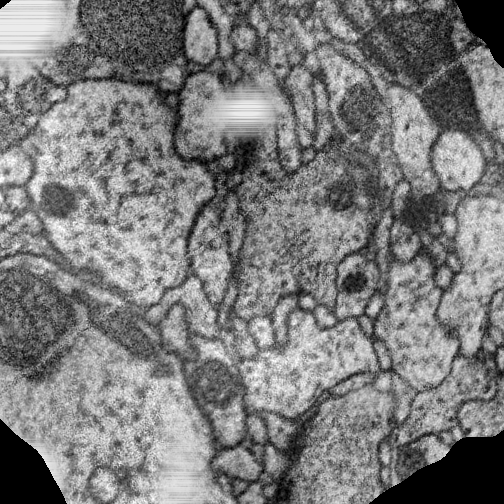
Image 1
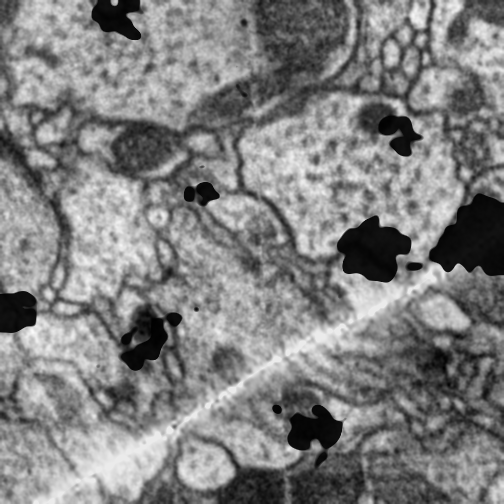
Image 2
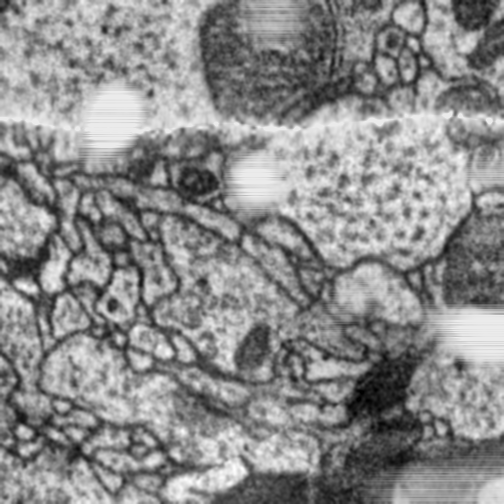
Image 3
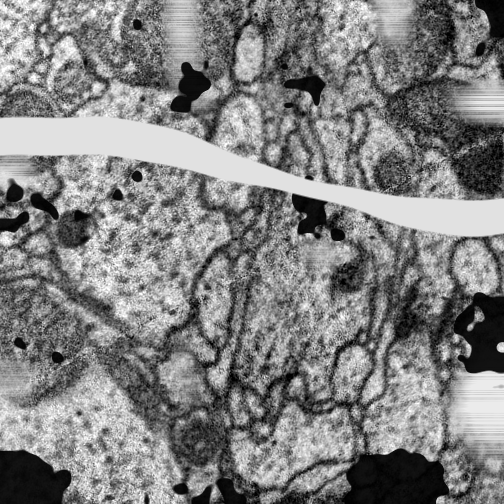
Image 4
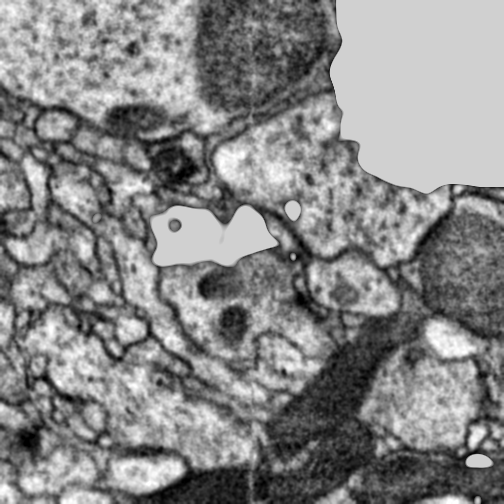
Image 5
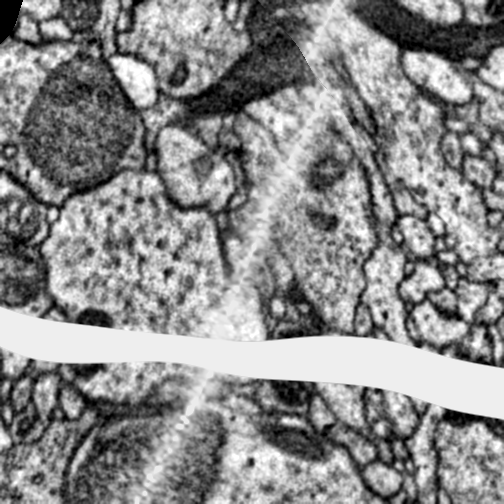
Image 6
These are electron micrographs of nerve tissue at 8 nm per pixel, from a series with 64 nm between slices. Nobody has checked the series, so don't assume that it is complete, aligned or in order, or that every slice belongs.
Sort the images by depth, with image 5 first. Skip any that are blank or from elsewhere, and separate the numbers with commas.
5, 6, 3, 4, 1, 2

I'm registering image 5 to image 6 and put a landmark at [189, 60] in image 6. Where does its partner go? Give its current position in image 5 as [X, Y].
[405, 381]

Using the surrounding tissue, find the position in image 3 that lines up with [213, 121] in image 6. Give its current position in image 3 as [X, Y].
[383, 342]

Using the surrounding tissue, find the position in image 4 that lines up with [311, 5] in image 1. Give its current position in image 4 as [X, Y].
[363, 52]

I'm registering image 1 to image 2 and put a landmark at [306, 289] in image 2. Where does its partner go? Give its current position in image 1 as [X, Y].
[240, 167]

